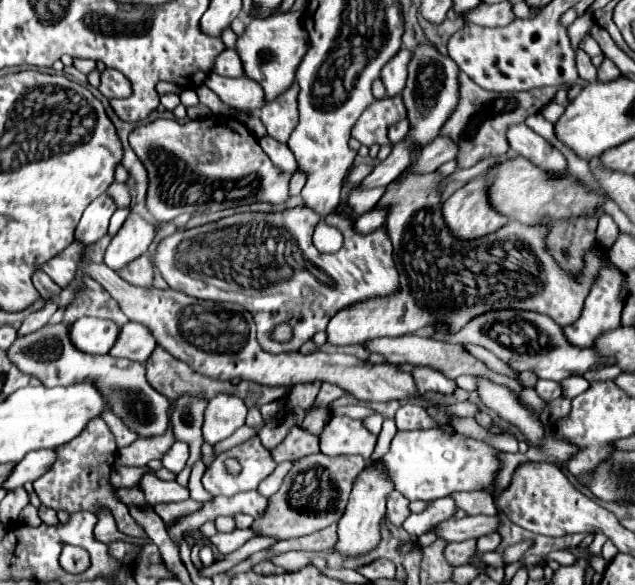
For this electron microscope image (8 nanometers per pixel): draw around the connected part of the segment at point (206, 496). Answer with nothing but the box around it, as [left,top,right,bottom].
[188,454,212,501]

